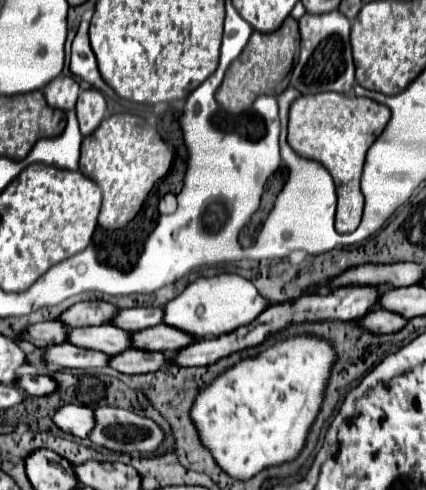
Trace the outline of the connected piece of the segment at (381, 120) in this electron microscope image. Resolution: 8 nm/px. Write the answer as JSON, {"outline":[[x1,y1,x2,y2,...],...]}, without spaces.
{"outline":[[343,93,301,95,291,103,287,141,297,155,319,161,331,173,337,187,335,229,339,233,351,233,361,223,363,195,359,189,359,177,365,153,381,135,389,119,389,107,367,97,347,97]]}

